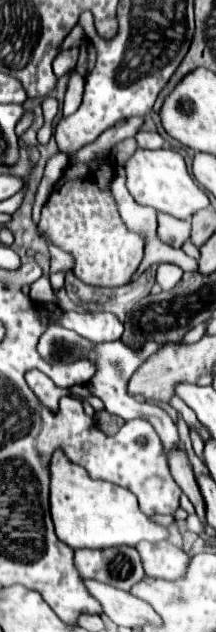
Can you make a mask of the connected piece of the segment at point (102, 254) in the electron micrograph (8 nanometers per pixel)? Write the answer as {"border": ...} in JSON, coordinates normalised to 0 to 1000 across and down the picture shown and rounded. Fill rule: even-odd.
{"border":[[[444,253],[426,259],[324,256],[306,278],[278,282],[222,313],[222,323],[190,332],[176,364],[222,370],[231,380],[315,396],[343,408],[343,437],[426,453],[565,453],[602,446],[667,405],[657,373],[602,367],[528,323],[509,307],[519,256]]]}

